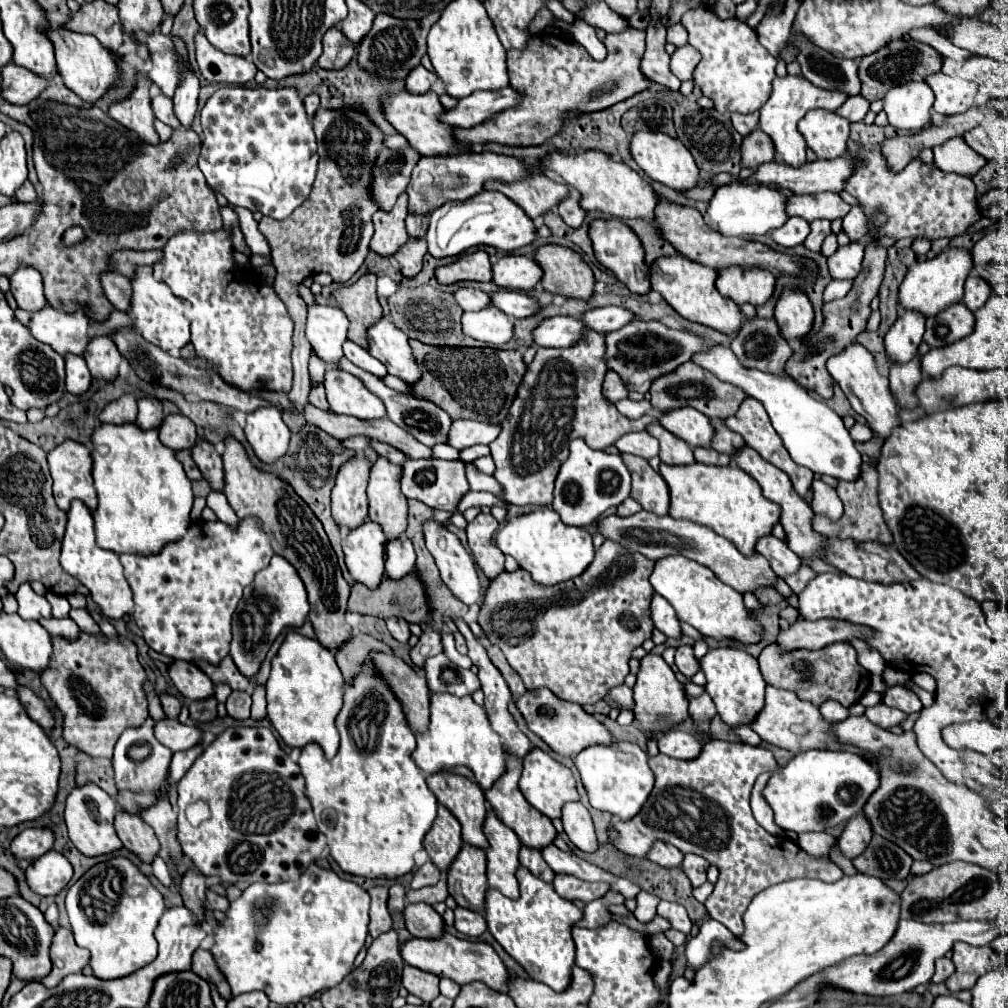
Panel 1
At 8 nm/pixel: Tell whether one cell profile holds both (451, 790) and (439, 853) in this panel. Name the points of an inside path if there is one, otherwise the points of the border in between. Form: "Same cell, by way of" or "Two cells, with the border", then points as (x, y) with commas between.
Two cells, with the border (439, 805), (445, 806), (454, 815), (454, 818), (456, 818), (456, 820), (458, 820), (458, 822), (460, 823), (463, 843)

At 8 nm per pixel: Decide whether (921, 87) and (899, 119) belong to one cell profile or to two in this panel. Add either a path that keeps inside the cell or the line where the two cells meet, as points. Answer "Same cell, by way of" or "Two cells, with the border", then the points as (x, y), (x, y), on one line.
Same cell, by way of (904, 119)

